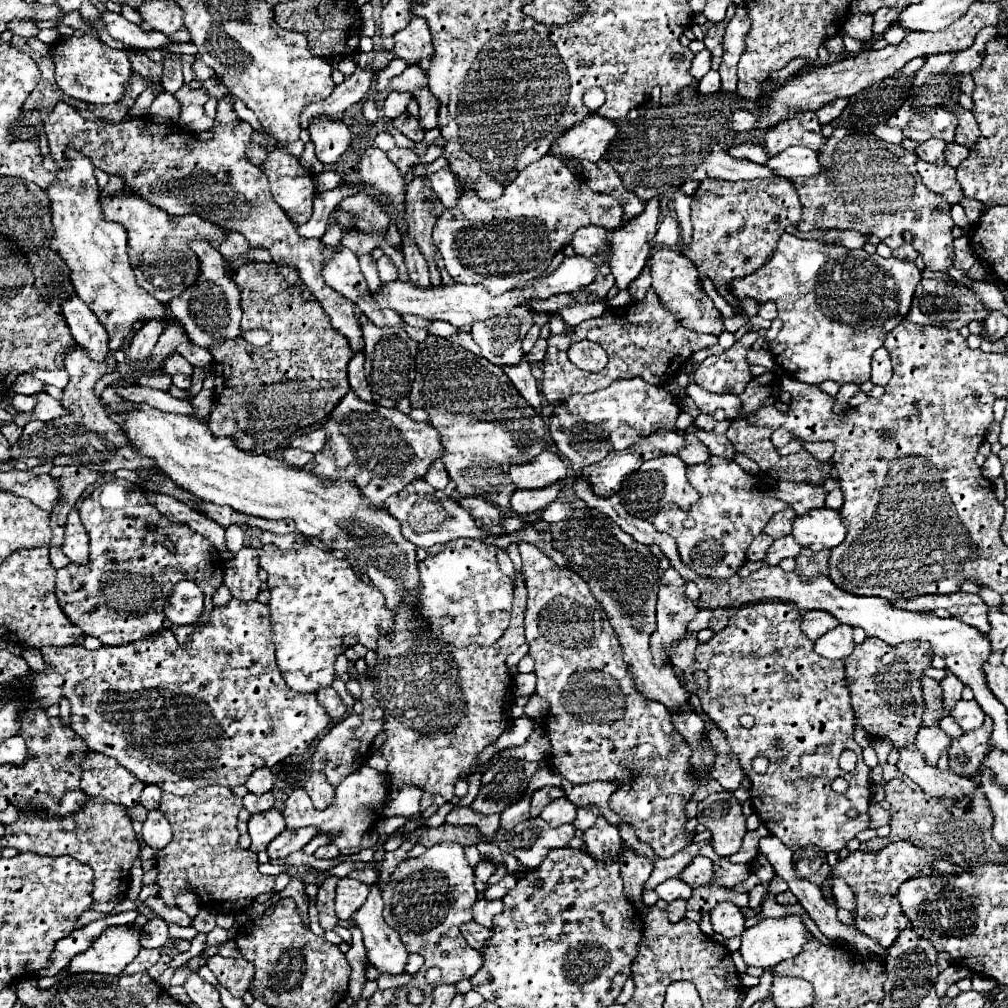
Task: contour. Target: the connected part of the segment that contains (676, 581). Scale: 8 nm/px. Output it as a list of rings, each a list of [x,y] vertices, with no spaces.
[[[669,567],[663,577],[661,577],[661,585],[659,585],[659,599],[657,599],[657,629],[651,635],[651,651],[653,657],[657,659],[657,667],[667,667],[671,665],[663,655],[669,655],[675,647],[675,643],[679,643],[683,639],[683,635],[687,635],[687,623],[691,619],[695,619],[697,615],[697,607],[691,599],[687,599],[685,595],[685,579],[681,579],[681,575]]]

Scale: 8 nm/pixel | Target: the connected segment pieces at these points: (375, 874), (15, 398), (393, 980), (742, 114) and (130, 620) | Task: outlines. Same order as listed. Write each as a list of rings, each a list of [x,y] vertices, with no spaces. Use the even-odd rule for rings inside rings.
[[[365,867],[365,869],[359,869],[359,871],[351,871],[349,877],[355,877],[357,881],[363,881],[365,885],[375,885],[377,879],[379,879],[379,871]]]
[[[14,394],[11,398],[11,405],[18,412],[32,411],[36,405],[37,399],[34,395]]]
[[[382,973],[377,980],[377,984],[380,990],[385,990],[391,987],[407,985],[408,983],[410,983],[412,978],[413,976],[407,973],[403,973],[403,975],[396,975],[396,976]]]
[[[743,109],[733,111],[731,117],[729,117],[731,129],[735,129],[739,133],[751,133],[755,129],[755,121],[757,121],[757,117],[749,111],[743,111]]]
[[[113,479],[97,485],[95,491],[83,499],[79,513],[81,523],[91,537],[91,557],[87,565],[69,563],[67,567],[59,569],[55,593],[71,623],[81,627],[85,635],[101,639],[103,645],[127,645],[153,635],[153,631],[159,631],[161,627],[171,627],[163,607],[165,599],[181,579],[195,581],[203,593],[215,593],[223,585],[223,561],[219,559],[215,547],[189,527],[169,523],[169,519],[165,519],[165,515],[161,515],[157,507],[147,501],[145,491],[137,483]],[[165,539],[173,541],[175,551],[167,551],[163,545]]]

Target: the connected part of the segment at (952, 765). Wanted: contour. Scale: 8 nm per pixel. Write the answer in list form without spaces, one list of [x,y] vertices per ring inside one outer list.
[[[985,717],[979,729],[965,731],[961,737],[951,739],[947,755],[949,755],[949,769],[953,769],[953,773],[963,777],[973,777],[977,773],[983,761],[983,755],[987,751],[991,729],[993,729],[993,723],[989,717]]]

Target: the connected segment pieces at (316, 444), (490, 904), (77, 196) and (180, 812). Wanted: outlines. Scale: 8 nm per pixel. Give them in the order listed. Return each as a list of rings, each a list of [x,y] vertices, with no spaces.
[[[311,431],[311,433],[307,433],[307,435],[299,435],[299,437],[291,439],[291,441],[285,445],[285,449],[297,447],[297,449],[301,449],[301,451],[317,453],[317,451],[321,451],[323,443],[325,443],[325,435],[323,435],[321,431]]]
[[[481,899],[481,901],[477,901],[473,905],[473,919],[491,929],[493,915],[501,913],[501,911],[503,911],[503,903],[501,901],[485,901],[485,899]]]
[[[67,151],[67,157],[71,159],[69,169],[59,169],[57,171],[57,181],[49,185],[47,195],[51,199],[51,213],[53,213],[53,229],[55,235],[51,239],[51,247],[65,259],[65,263],[71,269],[71,281],[75,285],[77,297],[87,303],[87,307],[97,315],[97,319],[105,325],[105,331],[109,335],[109,349],[117,349],[123,345],[131,345],[135,337],[135,323],[143,321],[147,323],[149,319],[165,319],[165,325],[171,321],[167,315],[167,307],[157,301],[153,295],[149,295],[145,289],[137,285],[133,267],[129,263],[127,255],[127,231],[119,223],[105,221],[101,215],[99,207],[99,185],[95,179],[95,167],[89,159],[85,159],[77,151]]]
[[[207,785],[185,797],[163,793],[159,809],[173,829],[173,841],[157,853],[157,885],[159,897],[167,905],[175,905],[181,893],[191,891],[197,895],[201,907],[233,913],[249,907],[257,895],[273,891],[275,877],[263,875],[257,869],[257,853],[241,849],[237,843],[237,815],[241,807],[241,799],[223,785]]]

